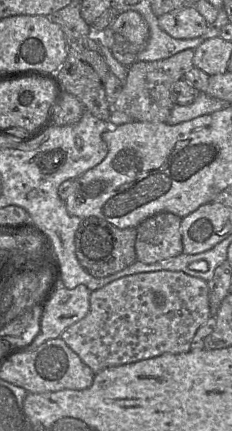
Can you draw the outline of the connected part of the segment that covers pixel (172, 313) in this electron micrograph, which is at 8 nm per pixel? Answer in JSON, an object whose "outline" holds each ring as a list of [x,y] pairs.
{"outline":[[[182,271],[137,273],[92,291],[88,314],[60,337],[96,374],[109,367],[192,350],[194,335],[211,316],[209,287],[203,279]]]}

